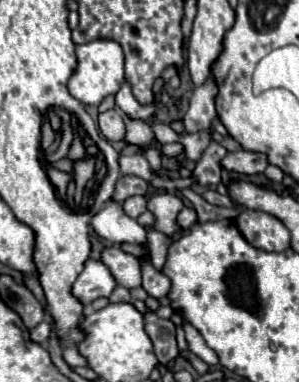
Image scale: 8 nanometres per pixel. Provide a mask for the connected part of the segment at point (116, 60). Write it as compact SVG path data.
M99 38L95 42L81 44L75 48L75 54L77 54L79 66L67 84L71 96L75 96L83 104L99 106L105 96L119 92L119 86L125 82L125 54L115 40Z

